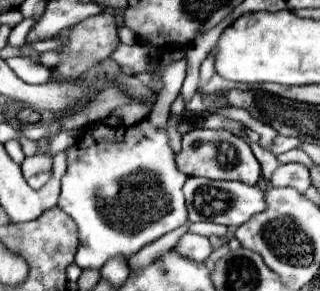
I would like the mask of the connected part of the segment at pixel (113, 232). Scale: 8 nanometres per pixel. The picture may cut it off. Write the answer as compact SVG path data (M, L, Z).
M186 59L172 63L160 73L164 89L158 93L156 107L144 121L134 127L122 125L120 129L88 125L78 143L68 149L68 169L62 177L58 207L78 225L80 245L76 263L82 269L100 269L116 255L130 259L144 245L188 221L182 193L188 177L178 171L166 135L170 105L178 97L186 77Z

